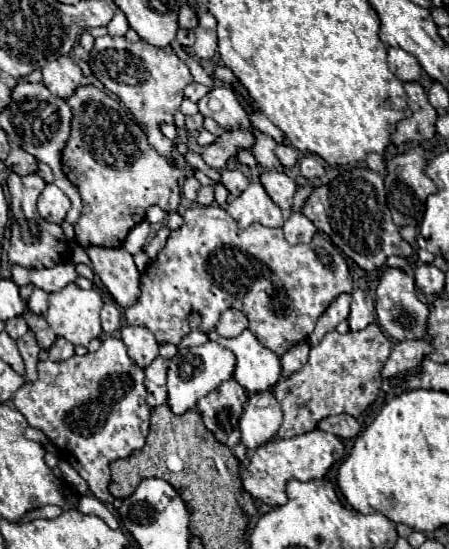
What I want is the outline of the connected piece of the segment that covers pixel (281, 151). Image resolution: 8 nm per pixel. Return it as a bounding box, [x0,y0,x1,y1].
[275,146,297,168]

